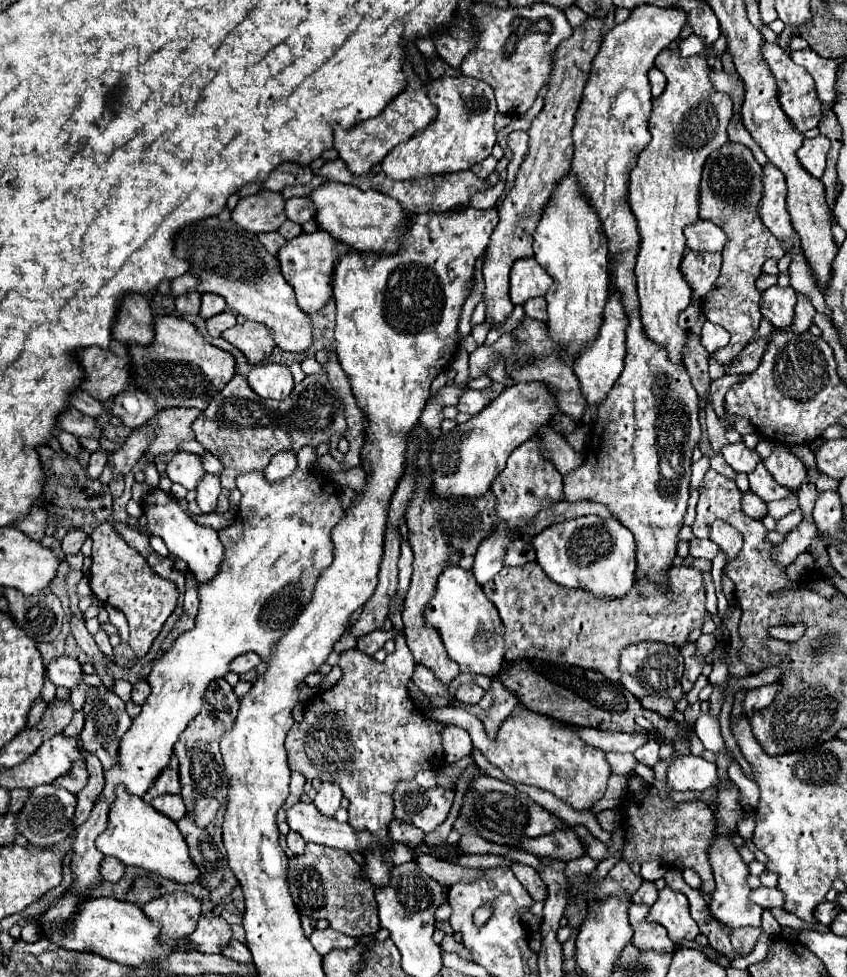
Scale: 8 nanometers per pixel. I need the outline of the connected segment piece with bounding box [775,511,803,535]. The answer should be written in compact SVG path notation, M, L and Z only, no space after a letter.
M793 511L791 515L787 515L787 517L783 517L783 519L779 519L779 521L777 521L775 531L777 531L777 533L781 533L781 535L787 535L789 531L793 531L793 529L801 523L801 519L803 519L801 511Z

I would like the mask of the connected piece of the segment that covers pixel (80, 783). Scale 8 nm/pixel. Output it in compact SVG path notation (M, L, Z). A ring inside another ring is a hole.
M77 761L77 765L73 765L71 773L59 777L55 781L55 785L71 791L73 795L77 795L87 785L87 769L85 769L85 763L83 761Z

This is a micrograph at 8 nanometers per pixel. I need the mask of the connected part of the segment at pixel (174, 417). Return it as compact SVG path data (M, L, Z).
M171 407L171 409L161 409L151 421L145 423L155 433L155 439L151 441L145 459L153 461L157 455L167 453L167 451L177 451L177 447L183 441L191 441L193 429L191 423L199 417L199 409L185 409L185 407Z

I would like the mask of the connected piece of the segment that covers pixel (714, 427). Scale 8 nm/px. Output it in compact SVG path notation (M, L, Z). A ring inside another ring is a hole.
M707 403L705 407L705 413L707 413L707 435L709 435L709 443L715 451L715 455L721 453L723 445L727 443L735 443L735 441L741 441L741 435L735 431L735 429L727 429L721 425L721 419L715 415L711 403Z

